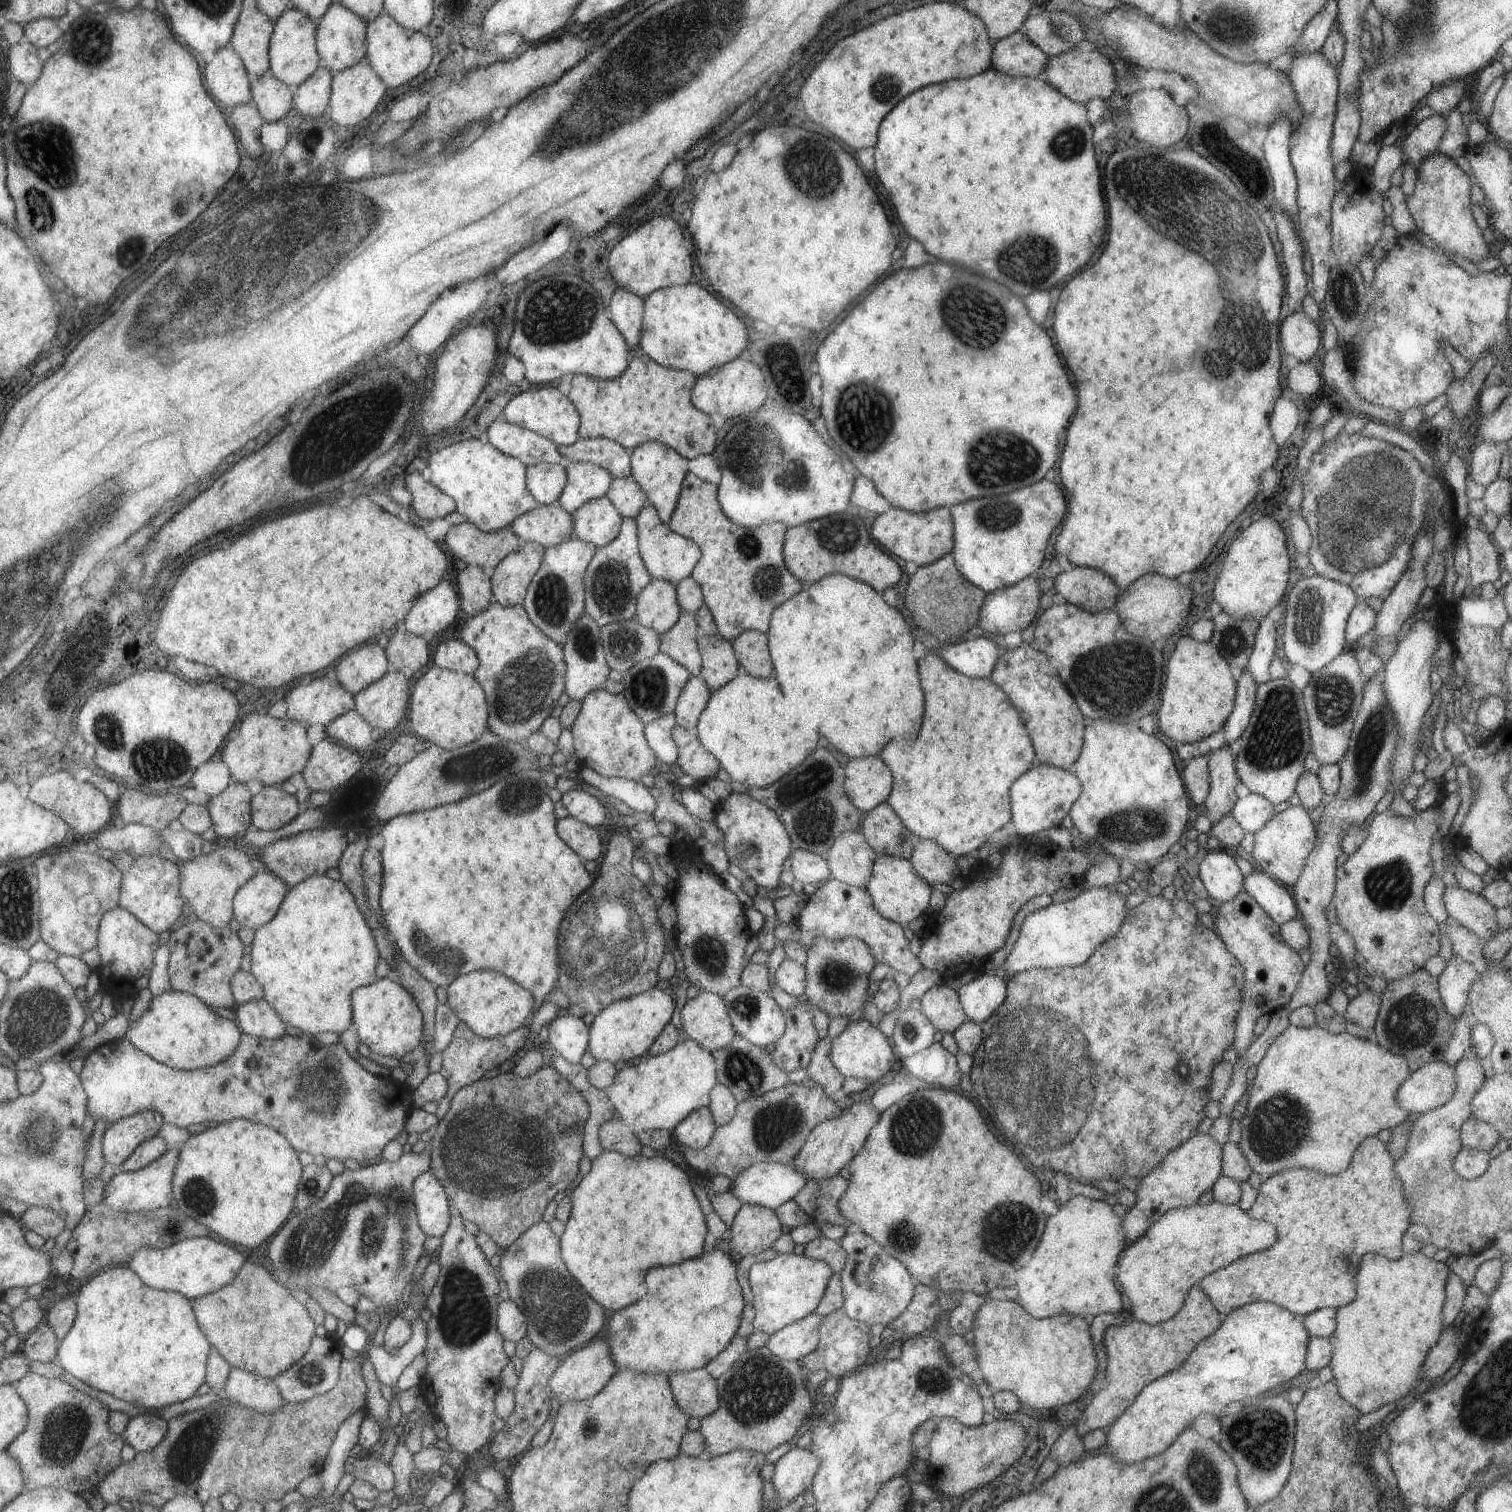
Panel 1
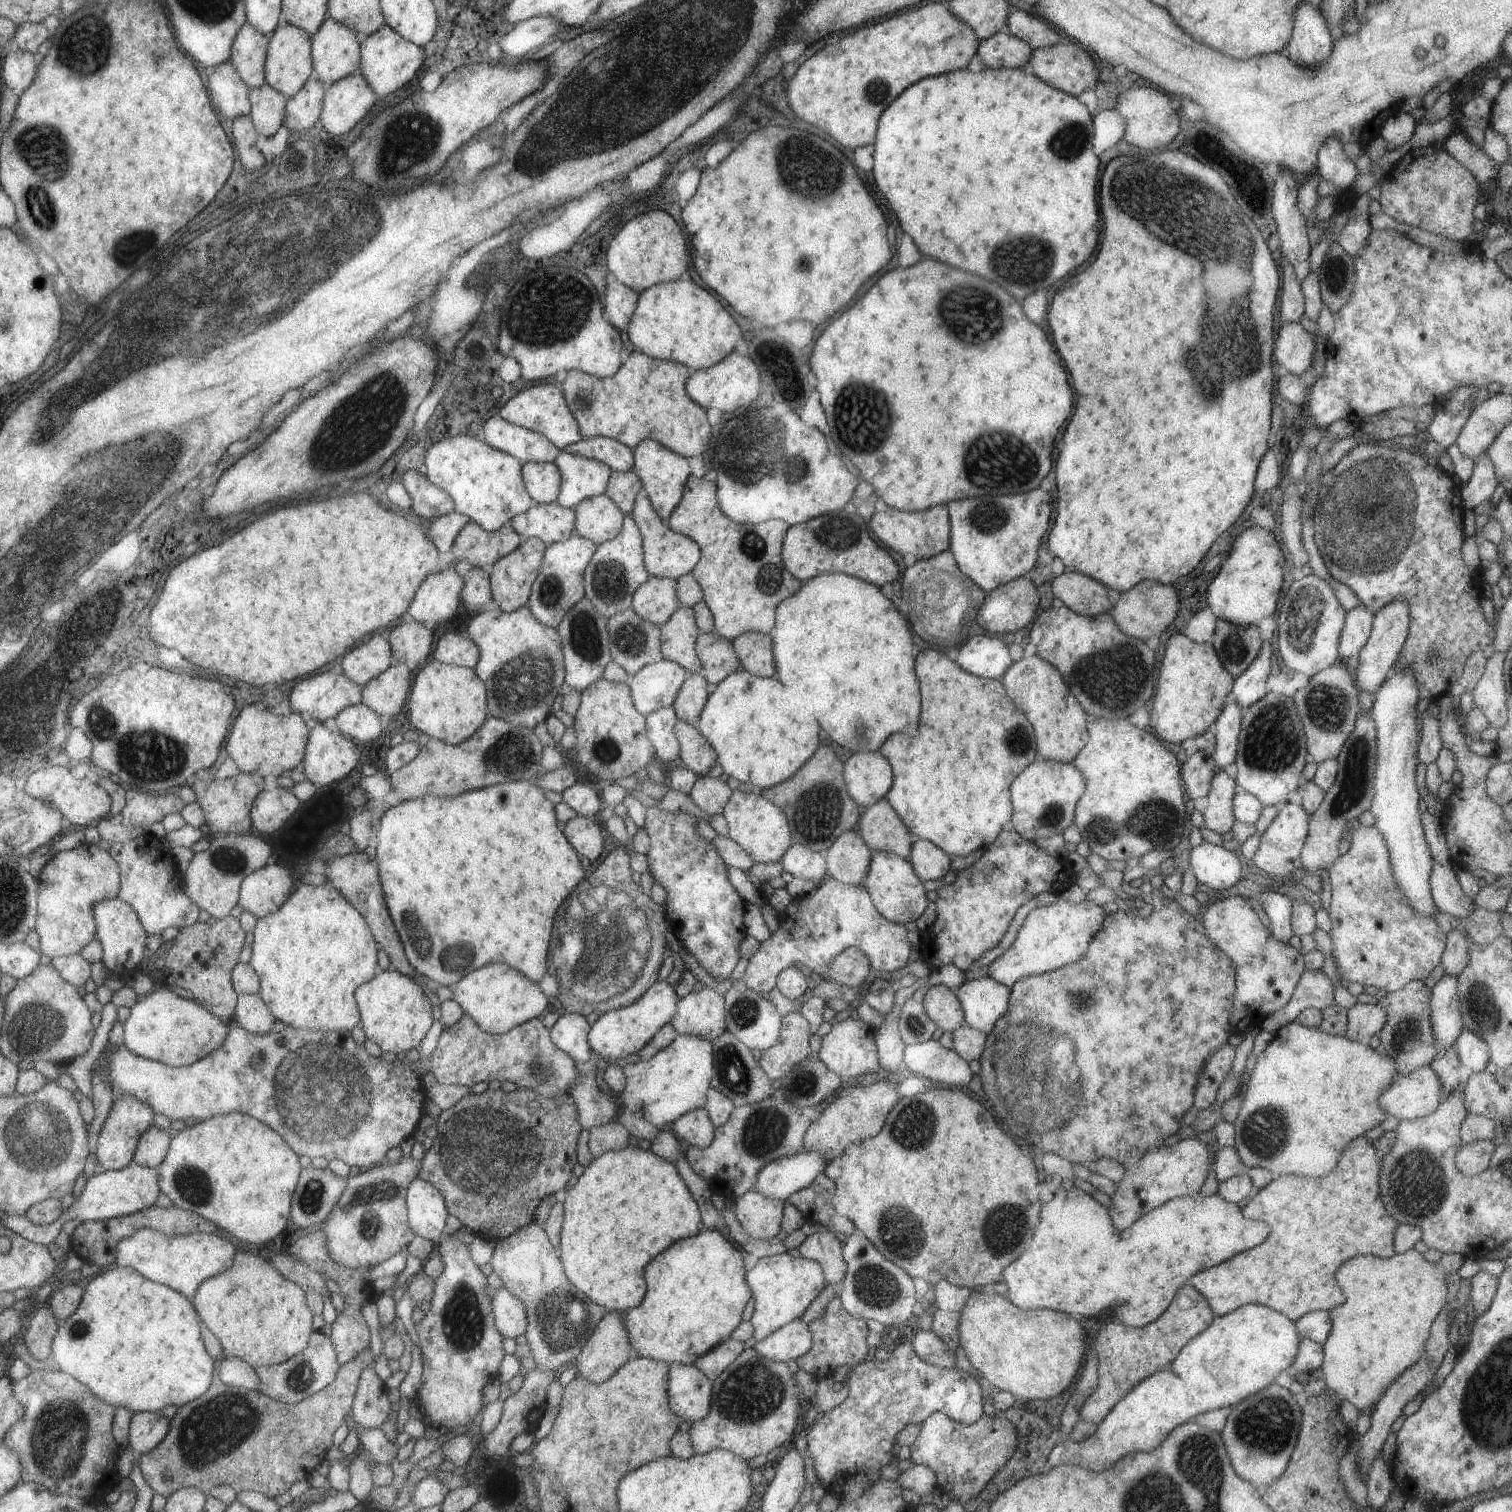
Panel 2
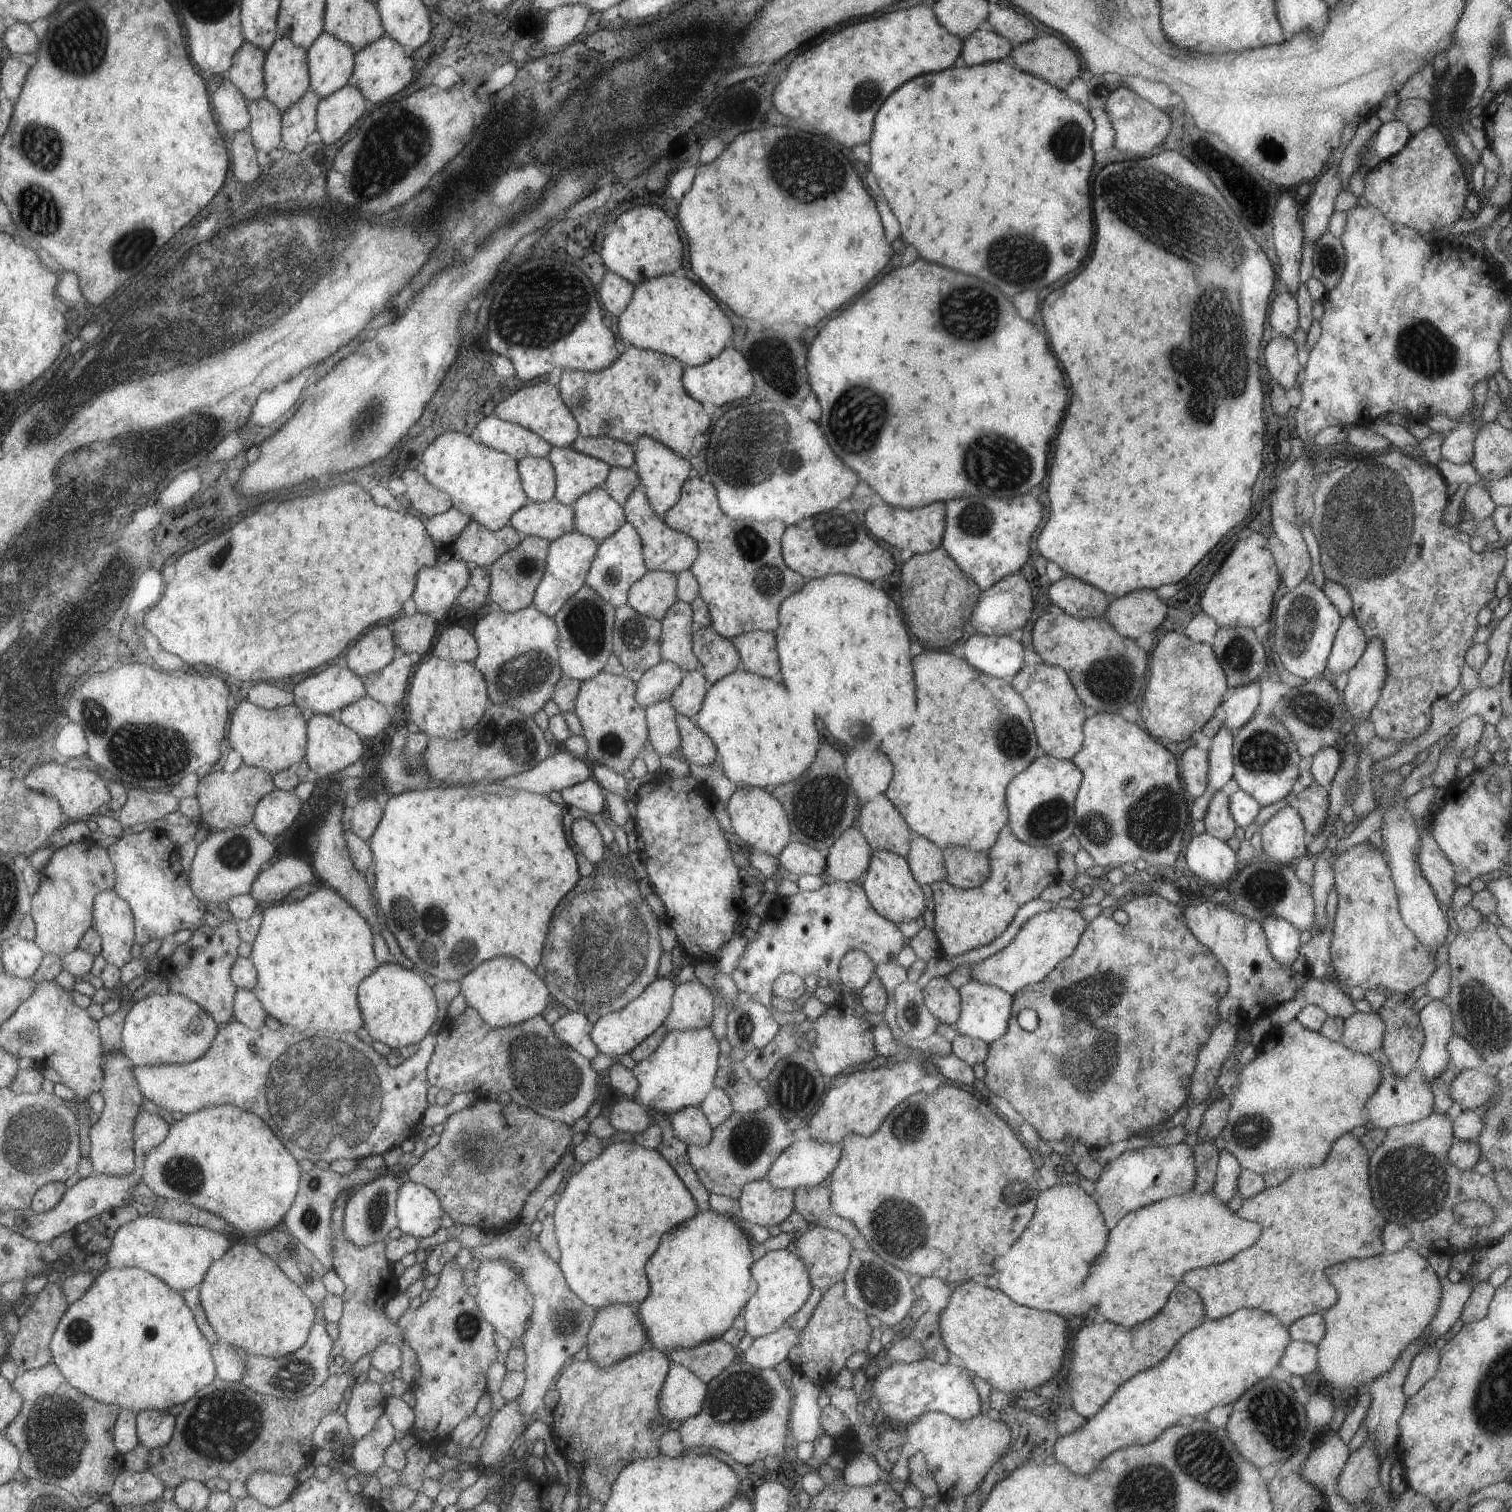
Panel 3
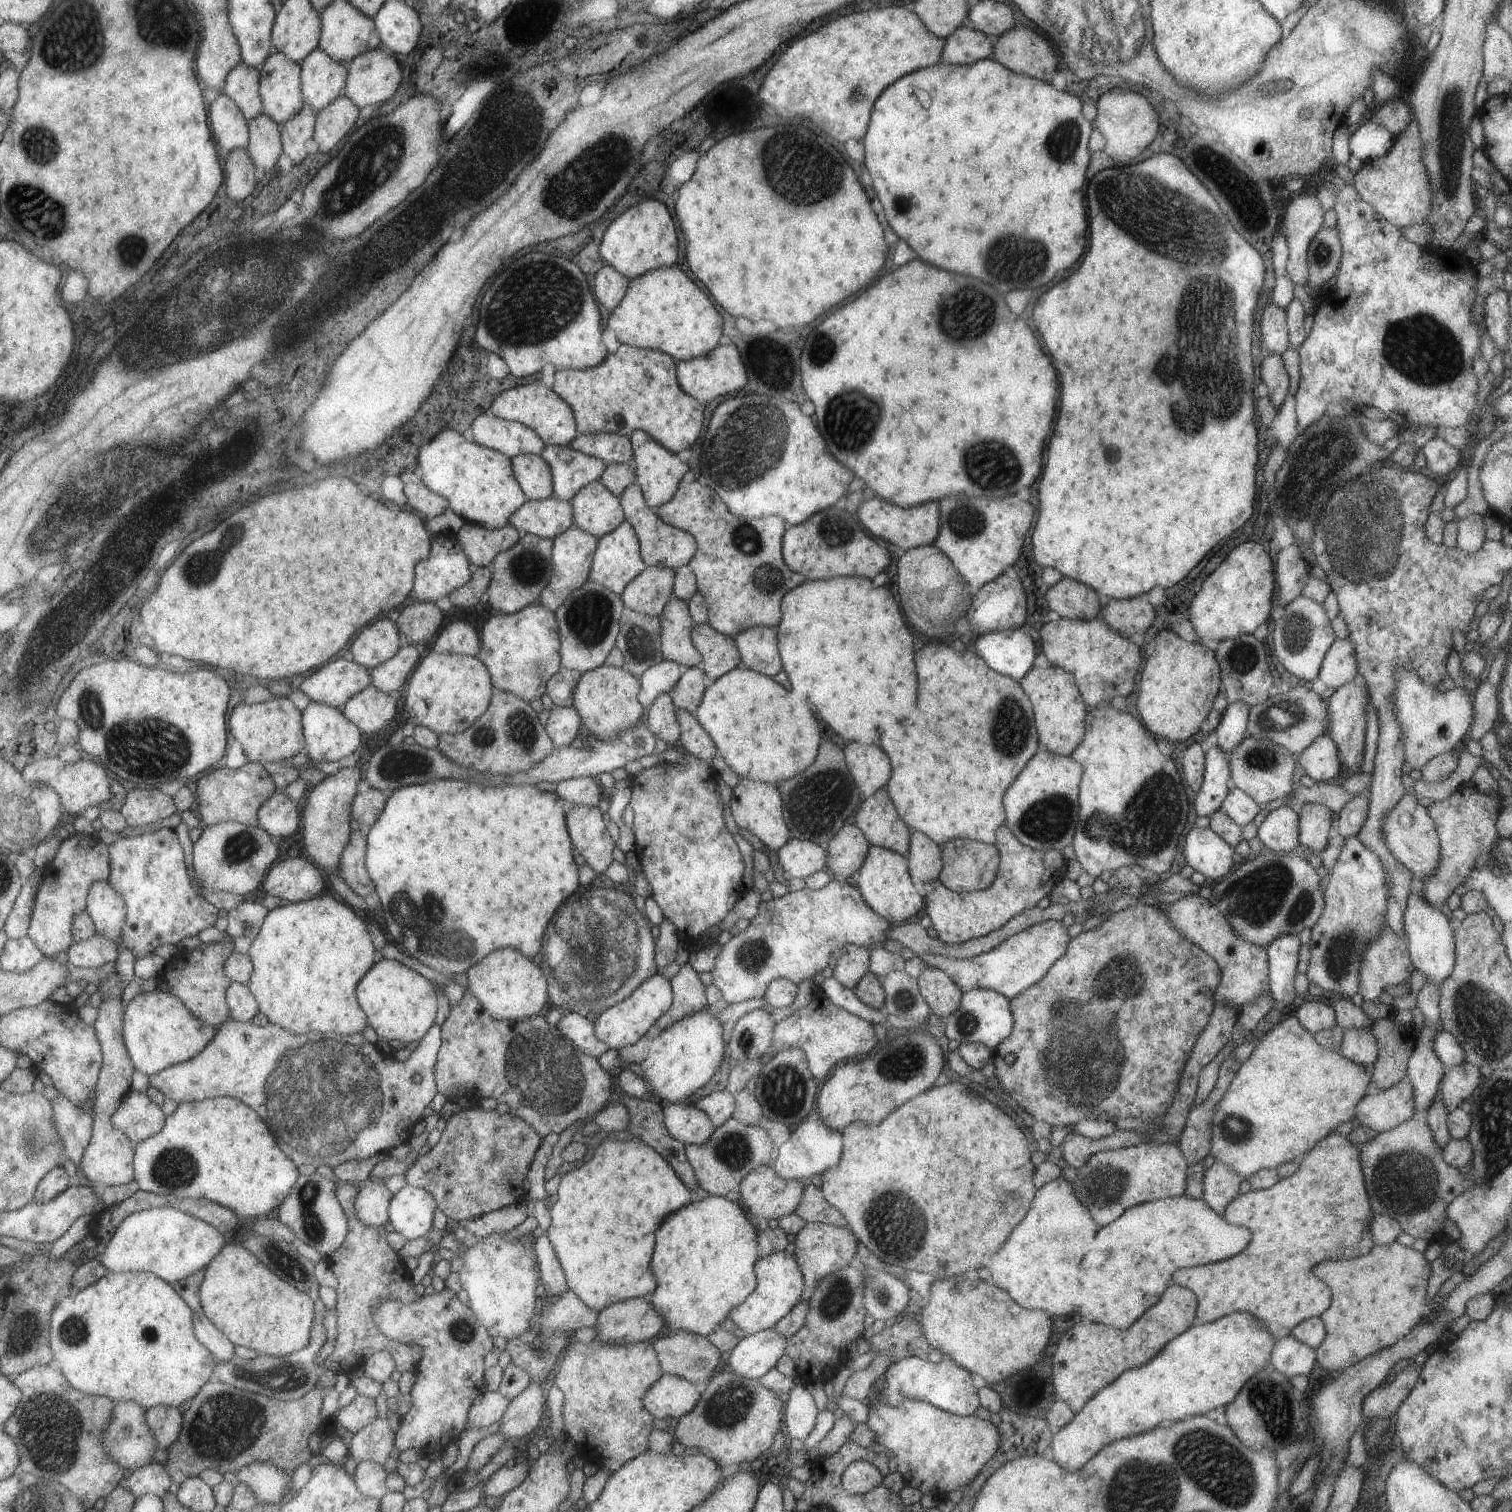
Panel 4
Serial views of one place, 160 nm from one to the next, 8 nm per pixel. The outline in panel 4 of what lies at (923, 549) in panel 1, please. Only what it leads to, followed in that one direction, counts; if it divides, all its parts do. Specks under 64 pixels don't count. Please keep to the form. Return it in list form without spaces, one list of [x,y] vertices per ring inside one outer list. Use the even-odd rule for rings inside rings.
[[[875,496],[867,502],[859,503],[856,509],[856,518],[862,528],[875,539],[881,540],[886,545],[899,546],[906,551],[921,545],[933,544],[939,530],[939,511],[938,501],[929,501],[912,507],[900,507]]]

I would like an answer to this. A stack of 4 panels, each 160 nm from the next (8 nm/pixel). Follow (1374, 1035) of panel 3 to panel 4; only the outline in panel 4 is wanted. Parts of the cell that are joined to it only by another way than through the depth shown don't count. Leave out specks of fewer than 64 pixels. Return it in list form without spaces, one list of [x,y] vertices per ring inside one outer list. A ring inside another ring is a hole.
[[[1370,1026],[1344,1030],[1338,1053],[1370,1069],[1378,1055],[1378,1046]]]

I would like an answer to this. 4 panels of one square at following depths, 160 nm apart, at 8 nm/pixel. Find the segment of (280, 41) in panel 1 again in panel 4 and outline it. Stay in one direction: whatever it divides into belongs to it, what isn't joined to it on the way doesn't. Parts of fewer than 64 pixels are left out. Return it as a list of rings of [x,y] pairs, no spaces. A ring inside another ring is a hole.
[[[273,50],[257,69],[262,112],[281,125],[303,106],[300,66]]]

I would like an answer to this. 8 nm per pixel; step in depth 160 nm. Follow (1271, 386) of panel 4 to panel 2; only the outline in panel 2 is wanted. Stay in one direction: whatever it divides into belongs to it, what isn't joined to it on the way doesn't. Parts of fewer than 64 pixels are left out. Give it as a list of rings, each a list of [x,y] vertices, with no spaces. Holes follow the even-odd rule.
[[[1282,322],[1273,340],[1274,364],[1299,378],[1311,365],[1313,337],[1299,322]]]

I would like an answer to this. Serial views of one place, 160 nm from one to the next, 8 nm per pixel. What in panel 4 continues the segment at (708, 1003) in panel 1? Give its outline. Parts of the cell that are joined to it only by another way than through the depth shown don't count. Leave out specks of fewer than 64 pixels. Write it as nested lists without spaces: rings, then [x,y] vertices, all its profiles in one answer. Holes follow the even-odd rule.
[[[690,961],[686,962],[679,972],[670,979],[672,1003],[655,1022],[660,1030],[669,1028],[675,1021],[699,1012],[705,1006],[705,985],[693,970]]]

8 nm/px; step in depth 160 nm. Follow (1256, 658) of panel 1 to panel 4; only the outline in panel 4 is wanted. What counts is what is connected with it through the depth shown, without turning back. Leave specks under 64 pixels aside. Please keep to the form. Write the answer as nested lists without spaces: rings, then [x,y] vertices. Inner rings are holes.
[[[1241,701],[1229,703],[1221,715],[1216,728],[1216,744],[1223,752],[1229,752],[1247,735],[1248,710],[1250,707]]]

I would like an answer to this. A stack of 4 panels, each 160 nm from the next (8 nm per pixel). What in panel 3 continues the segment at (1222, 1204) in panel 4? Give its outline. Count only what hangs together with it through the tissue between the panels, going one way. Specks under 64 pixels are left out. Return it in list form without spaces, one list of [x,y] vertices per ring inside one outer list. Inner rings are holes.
[[[1224,1149],[1218,1152],[1215,1181],[1213,1182],[1213,1196],[1227,1204],[1237,1194],[1237,1180],[1242,1169],[1233,1154]]]

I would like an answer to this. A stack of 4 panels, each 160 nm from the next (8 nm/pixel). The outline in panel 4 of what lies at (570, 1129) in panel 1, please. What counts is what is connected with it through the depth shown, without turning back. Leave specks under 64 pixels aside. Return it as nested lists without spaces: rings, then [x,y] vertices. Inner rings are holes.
[[[467,1107],[462,1111],[456,1112],[447,1118],[444,1129],[440,1132],[439,1140],[435,1146],[430,1147],[424,1155],[418,1157],[412,1162],[412,1165],[404,1172],[406,1184],[426,1190],[433,1196],[436,1206],[447,1218],[453,1220],[464,1221],[473,1217],[487,1214],[488,1212],[500,1209],[501,1207],[512,1205],[525,1198],[523,1181],[525,1180],[529,1165],[532,1163],[533,1157],[539,1148],[542,1136],[532,1127],[529,1126],[522,1118],[513,1116],[509,1111],[504,1114],[497,1114],[495,1109],[483,1109],[482,1107]]]

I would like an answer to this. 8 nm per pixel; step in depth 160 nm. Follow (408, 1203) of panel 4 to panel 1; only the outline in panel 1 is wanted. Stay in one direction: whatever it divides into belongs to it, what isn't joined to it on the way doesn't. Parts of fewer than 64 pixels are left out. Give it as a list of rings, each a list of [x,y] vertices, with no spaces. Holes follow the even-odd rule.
[[[427,1171],[415,1178],[412,1192],[421,1232],[426,1237],[441,1237],[448,1228],[451,1214],[441,1184]]]

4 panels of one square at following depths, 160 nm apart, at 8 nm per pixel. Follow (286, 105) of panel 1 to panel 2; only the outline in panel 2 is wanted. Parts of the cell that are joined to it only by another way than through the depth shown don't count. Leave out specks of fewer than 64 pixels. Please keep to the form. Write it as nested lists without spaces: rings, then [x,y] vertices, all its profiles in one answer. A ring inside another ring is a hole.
[[[267,83],[248,92],[249,118],[259,135],[271,136],[281,125],[285,114],[286,98]]]

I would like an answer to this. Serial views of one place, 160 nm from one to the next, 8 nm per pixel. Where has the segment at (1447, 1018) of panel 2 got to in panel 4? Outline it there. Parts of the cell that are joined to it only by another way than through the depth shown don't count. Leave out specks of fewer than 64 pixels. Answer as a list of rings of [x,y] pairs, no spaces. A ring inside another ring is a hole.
[[[1423,1023],[1413,1052],[1408,1058],[1406,1077],[1412,1086],[1414,1109],[1427,1109],[1438,1094],[1438,1084],[1442,1081],[1445,1068],[1433,1052],[1432,1042],[1438,1033],[1427,1023]]]

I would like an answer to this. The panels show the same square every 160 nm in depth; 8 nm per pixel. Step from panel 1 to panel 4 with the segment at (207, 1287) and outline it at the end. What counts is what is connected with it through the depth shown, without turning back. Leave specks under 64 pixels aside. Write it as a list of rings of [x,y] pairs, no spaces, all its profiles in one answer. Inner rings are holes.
[[[165,1206],[125,1217],[117,1225],[99,1258],[114,1273],[148,1272],[171,1284],[205,1268],[224,1243],[224,1234],[213,1226]]]

